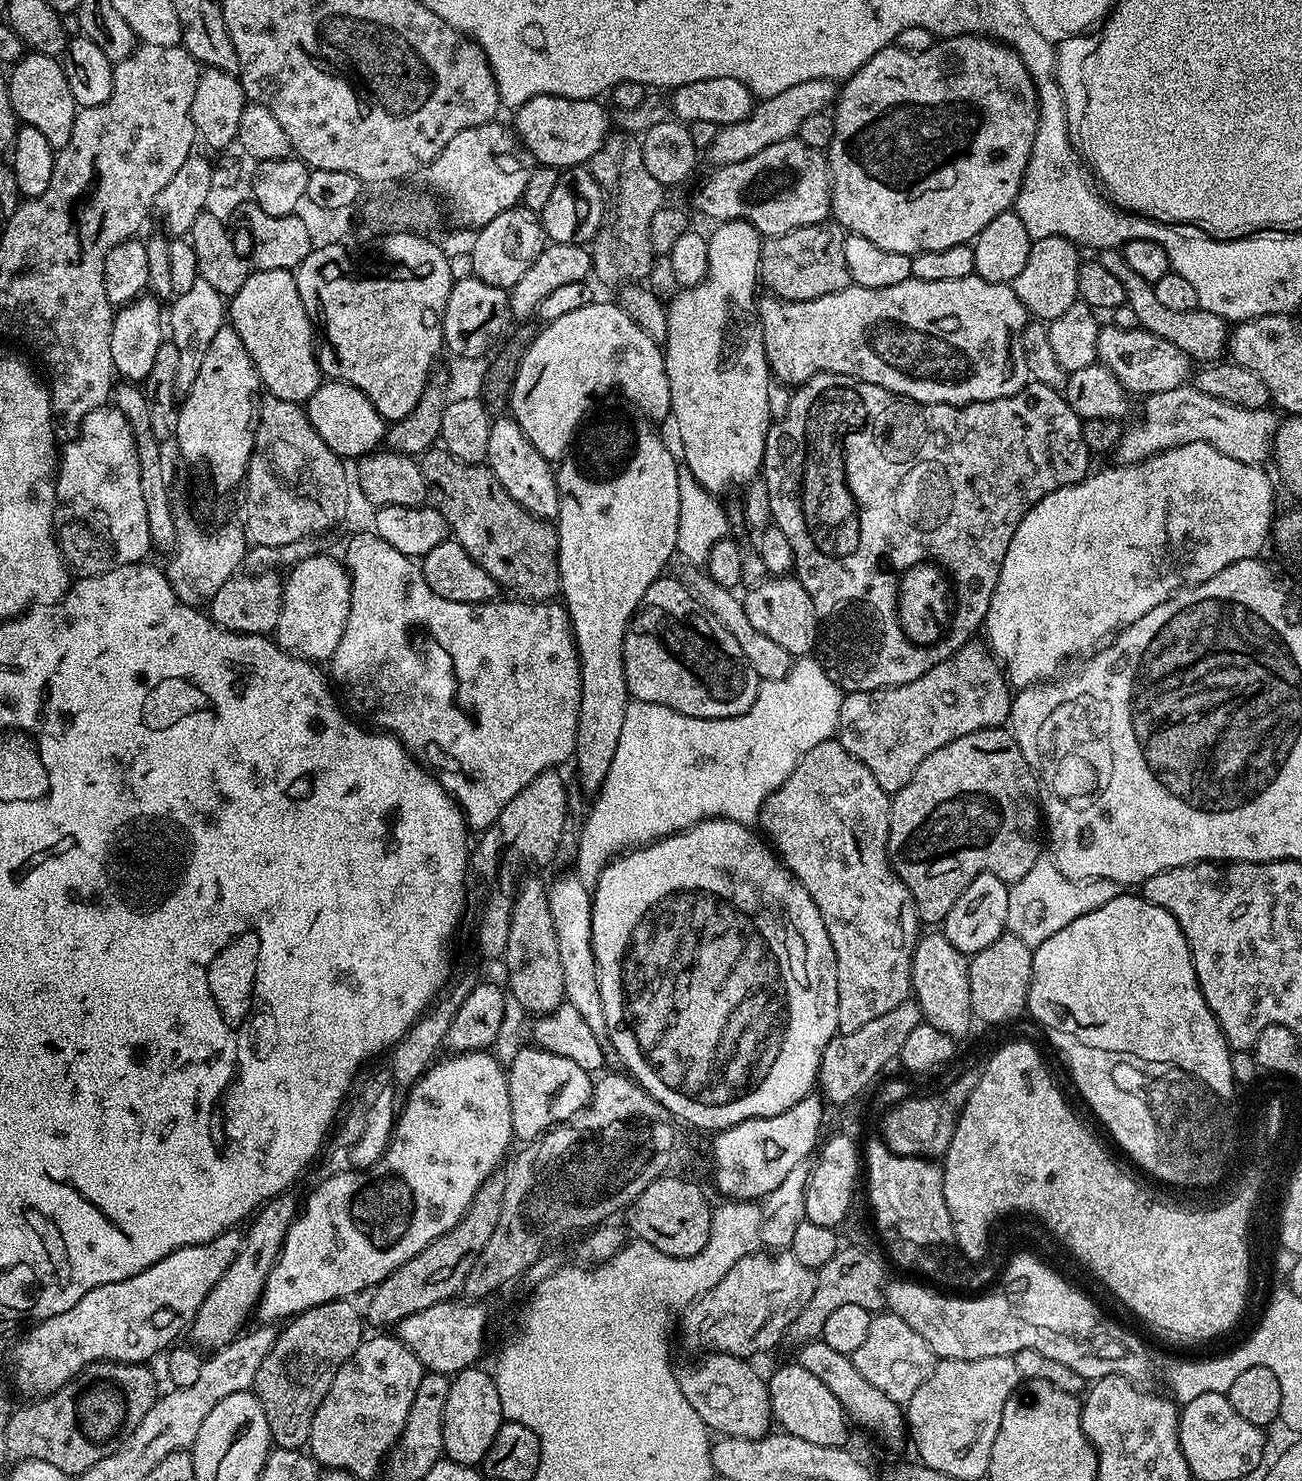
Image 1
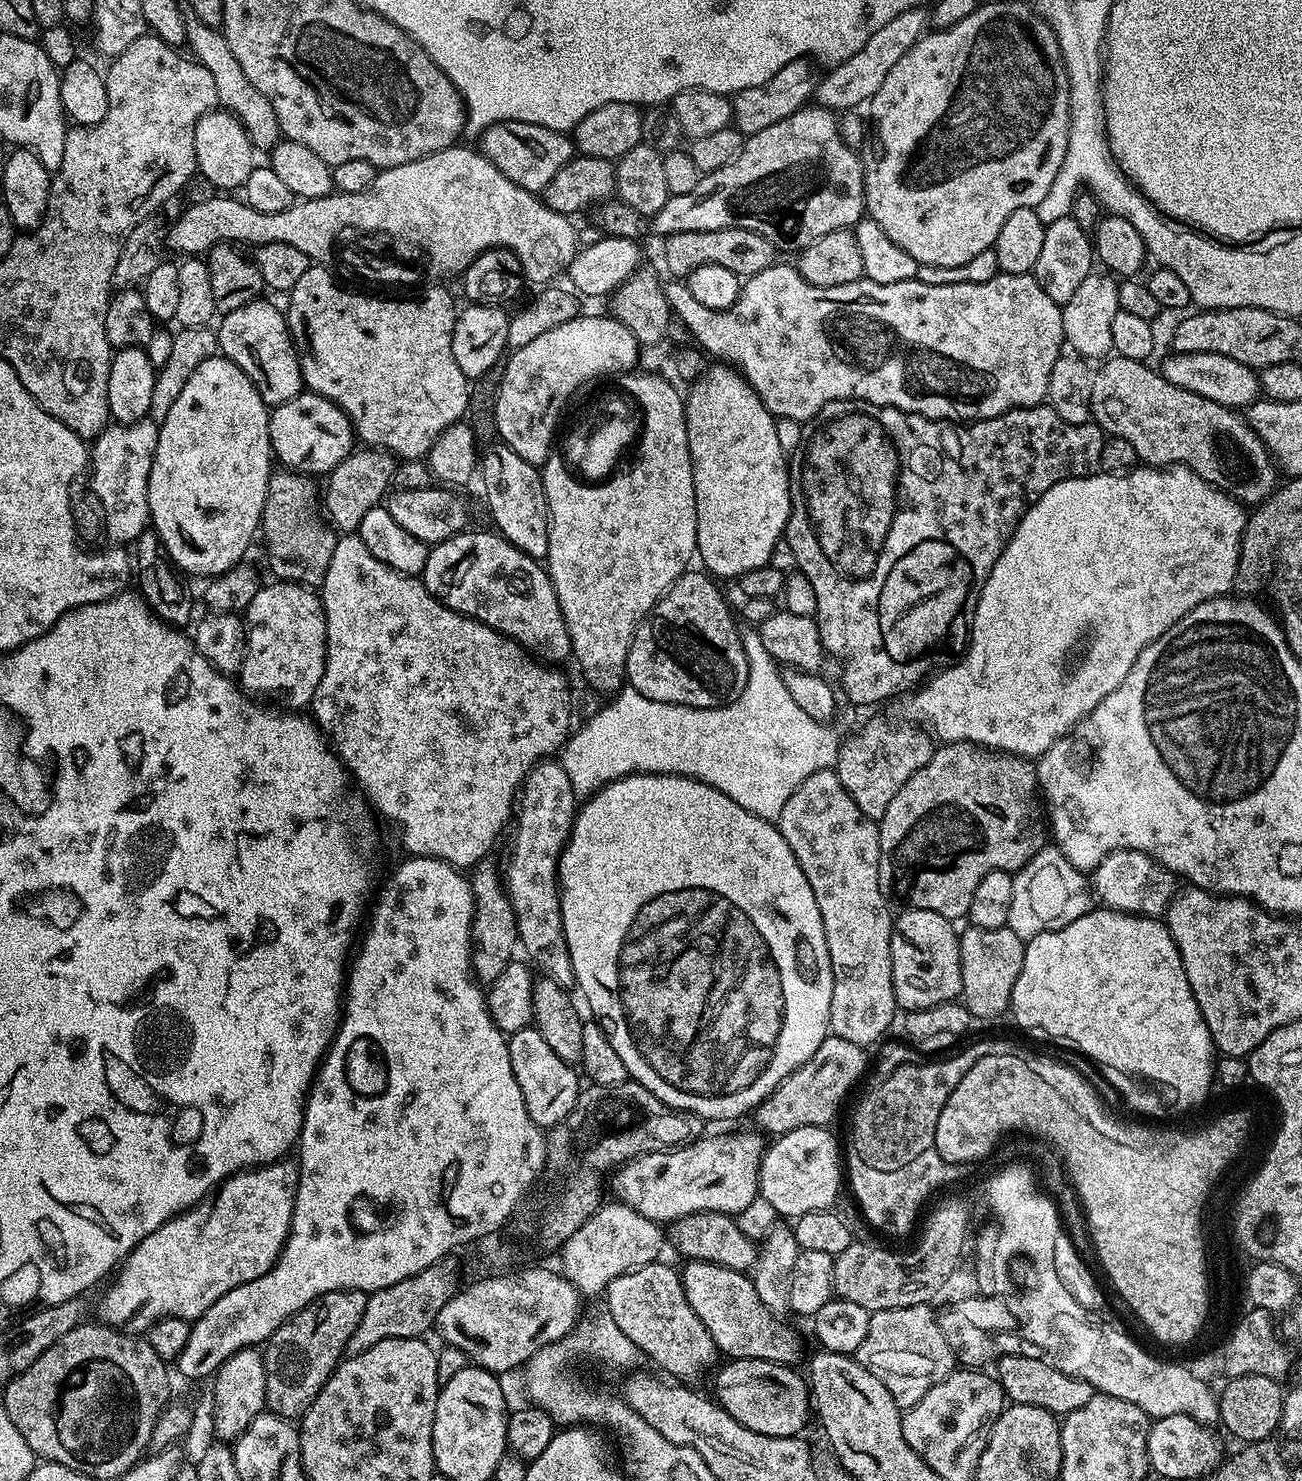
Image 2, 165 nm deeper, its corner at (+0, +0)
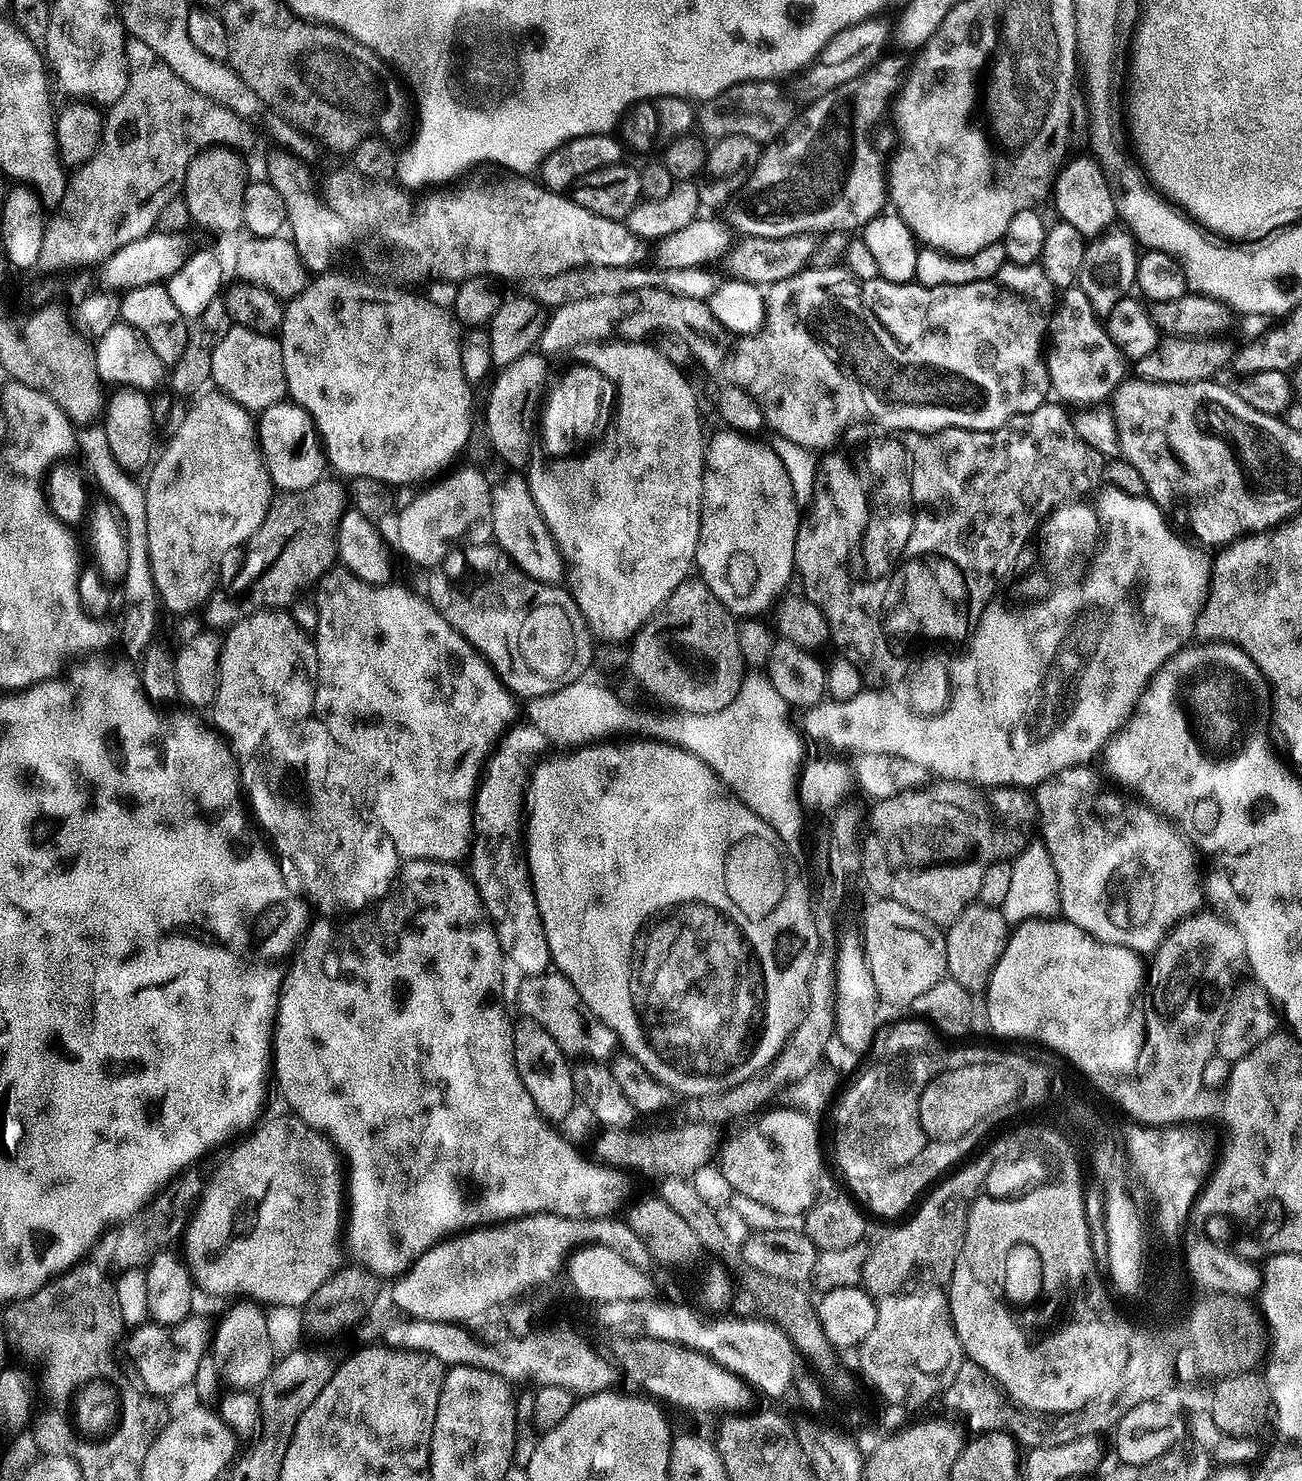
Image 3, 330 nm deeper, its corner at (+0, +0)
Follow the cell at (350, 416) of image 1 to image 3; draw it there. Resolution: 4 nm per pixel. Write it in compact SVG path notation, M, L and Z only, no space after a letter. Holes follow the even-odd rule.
M281 402L264 409L258 416L258 435L264 464L277 489L284 492L306 490L325 475L326 457L320 443L320 432L312 415L302 410L302 406Z

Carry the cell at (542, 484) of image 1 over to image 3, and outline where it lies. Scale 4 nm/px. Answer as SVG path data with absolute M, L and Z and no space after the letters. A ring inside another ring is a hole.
M508 474L492 484L492 528L491 539L530 578L543 584L556 584L566 576L566 565L556 545L556 539L548 533L534 498L530 494L527 479L520 474Z

